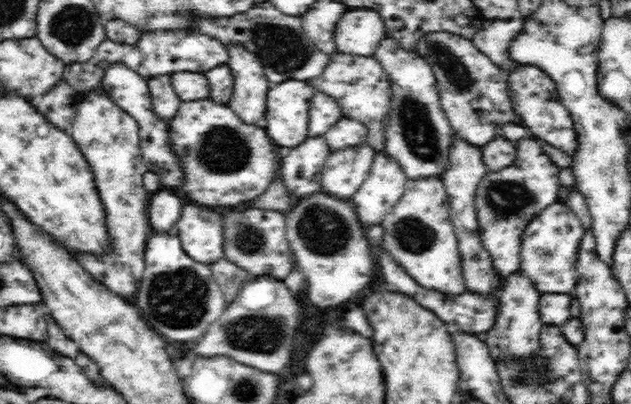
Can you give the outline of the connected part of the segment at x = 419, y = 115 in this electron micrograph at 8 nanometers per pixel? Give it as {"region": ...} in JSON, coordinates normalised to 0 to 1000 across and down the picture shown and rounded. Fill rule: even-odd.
{"region":[[[616,79],[605,92],[604,106],[588,139],[605,161],[607,176],[618,198],[618,275],[610,290],[612,364],[604,379],[616,381],[620,391],[624,391],[647,443],[697,438],[712,408],[713,364],[723,332],[697,260],[686,171],[674,144],[661,134],[658,124],[639,119],[632,99],[623,94]]]}

